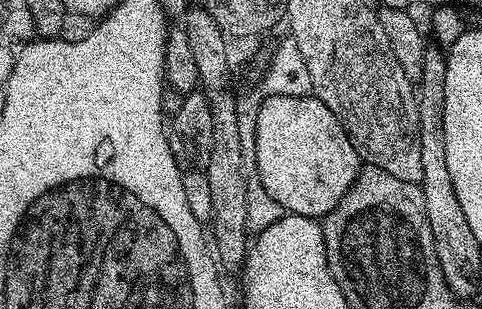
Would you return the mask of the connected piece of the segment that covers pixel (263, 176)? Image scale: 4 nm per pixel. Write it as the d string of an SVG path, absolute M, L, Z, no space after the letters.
M279 95L264 100L258 109L254 148L256 147L256 175L255 178L282 205L289 215L301 215L320 221L329 215L338 204L348 195L360 172L362 160L354 149L346 129L326 109L321 99L312 95Z

